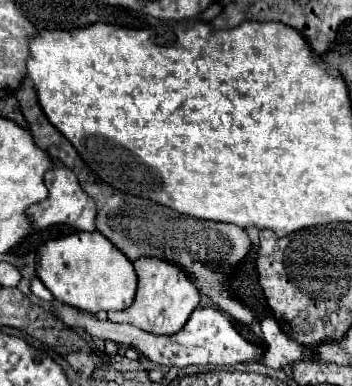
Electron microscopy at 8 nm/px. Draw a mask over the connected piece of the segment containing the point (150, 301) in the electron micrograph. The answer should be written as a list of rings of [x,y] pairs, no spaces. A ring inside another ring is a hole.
[[[140,257],[134,261],[138,275],[138,289],[134,303],[124,311],[108,311],[108,319],[114,323],[130,323],[138,329],[156,335],[172,335],[184,327],[190,313],[200,303],[200,293],[196,285],[174,265],[156,257]]]

